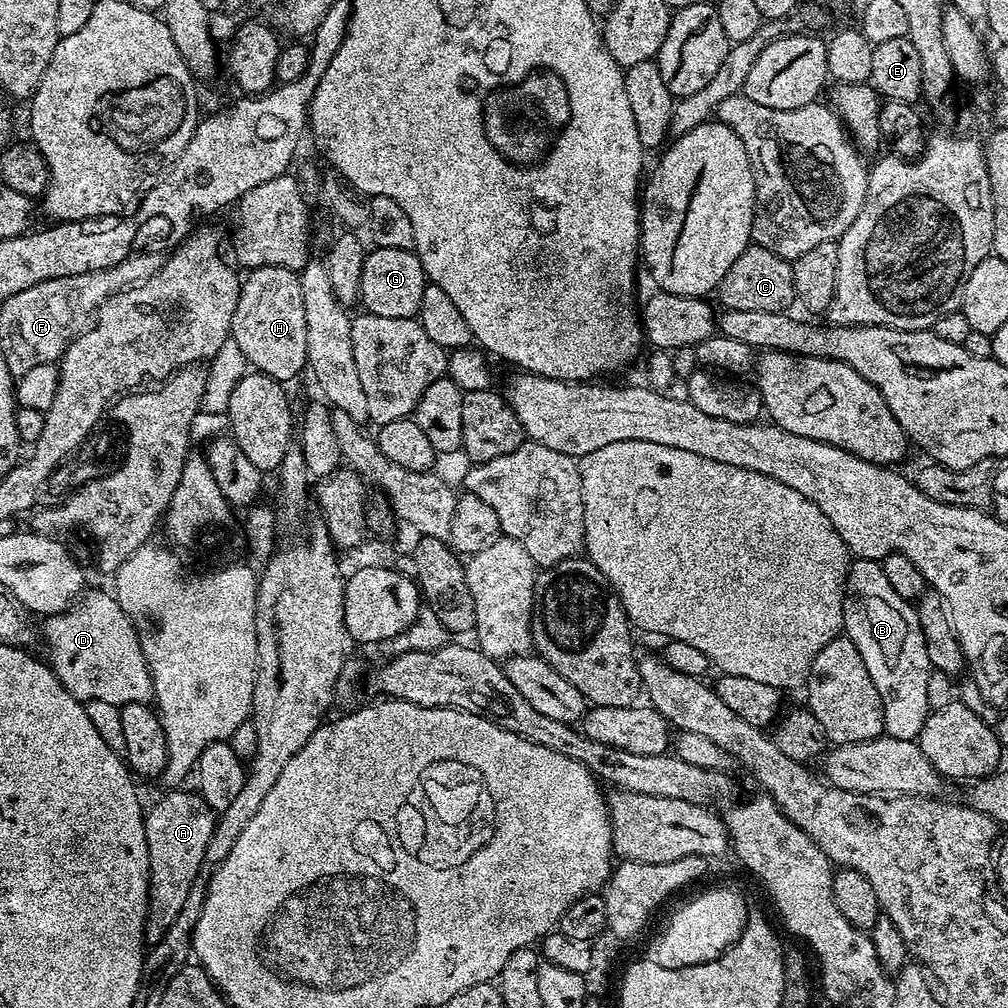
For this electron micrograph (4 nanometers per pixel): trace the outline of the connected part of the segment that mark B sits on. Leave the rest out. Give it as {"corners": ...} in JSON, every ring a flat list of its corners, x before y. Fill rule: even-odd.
{"corners":[[853,559,848,565,848,577,844,583,844,632,858,646,858,654,862,654,862,662,866,662,866,670,870,670,870,678,874,678,874,686,882,698,882,710,884,711,884,735,899,740,916,740,919,737,922,726,926,722,930,711,928,704,928,687,932,684,934,669,930,662,930,654,926,654,926,642,922,634,922,626,918,622,918,614,915,607,909,601,898,598,898,593,890,587,890,581,886,579,883,563,874,560]]}

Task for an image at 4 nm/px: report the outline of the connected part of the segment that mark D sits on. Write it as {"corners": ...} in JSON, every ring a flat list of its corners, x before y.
{"corners":[[85,591,71,608,47,617,43,624,44,648,48,651,46,663,58,678,58,682,66,686,66,690,75,700,81,702,97,700,98,702,110,702,117,706,130,702,153,703,151,670,148,669,148,662,143,656,140,633,132,618,124,612,111,591]]}

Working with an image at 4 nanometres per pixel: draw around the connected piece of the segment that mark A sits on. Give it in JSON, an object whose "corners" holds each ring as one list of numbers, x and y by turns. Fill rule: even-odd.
{"corners":[[165,791,165,796,152,809,147,809,144,818,144,837,150,858,148,913,144,927,144,942,148,946,157,944,162,934,174,926,178,914,182,914,182,902,190,898,190,890,201,879,200,868,205,867,206,846,210,846,218,819,199,791,182,791]]}

